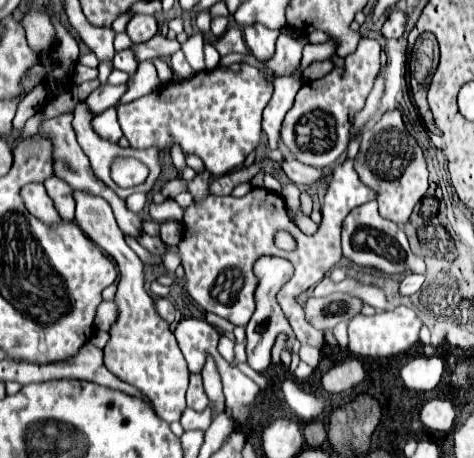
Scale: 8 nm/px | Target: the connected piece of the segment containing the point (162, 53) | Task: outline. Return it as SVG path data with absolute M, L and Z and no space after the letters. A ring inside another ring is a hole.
M153 36L145 44L135 44L135 58L139 62L149 60L149 58L169 58L179 48L181 44L177 40L169 40L165 36Z

